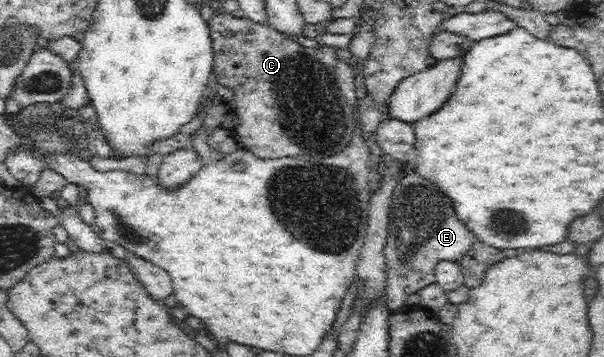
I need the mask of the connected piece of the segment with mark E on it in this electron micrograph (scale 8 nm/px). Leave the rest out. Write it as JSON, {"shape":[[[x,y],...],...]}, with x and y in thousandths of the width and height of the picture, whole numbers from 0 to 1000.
{"shape":[[[694,487],[661,499],[644,594],[644,639],[634,711],[639,734],[639,804],[634,843],[647,874],[671,854],[677,824],[720,793],[720,748],[730,731],[758,731],[783,689],[788,655],[776,644],[750,588],[740,543]]]}

